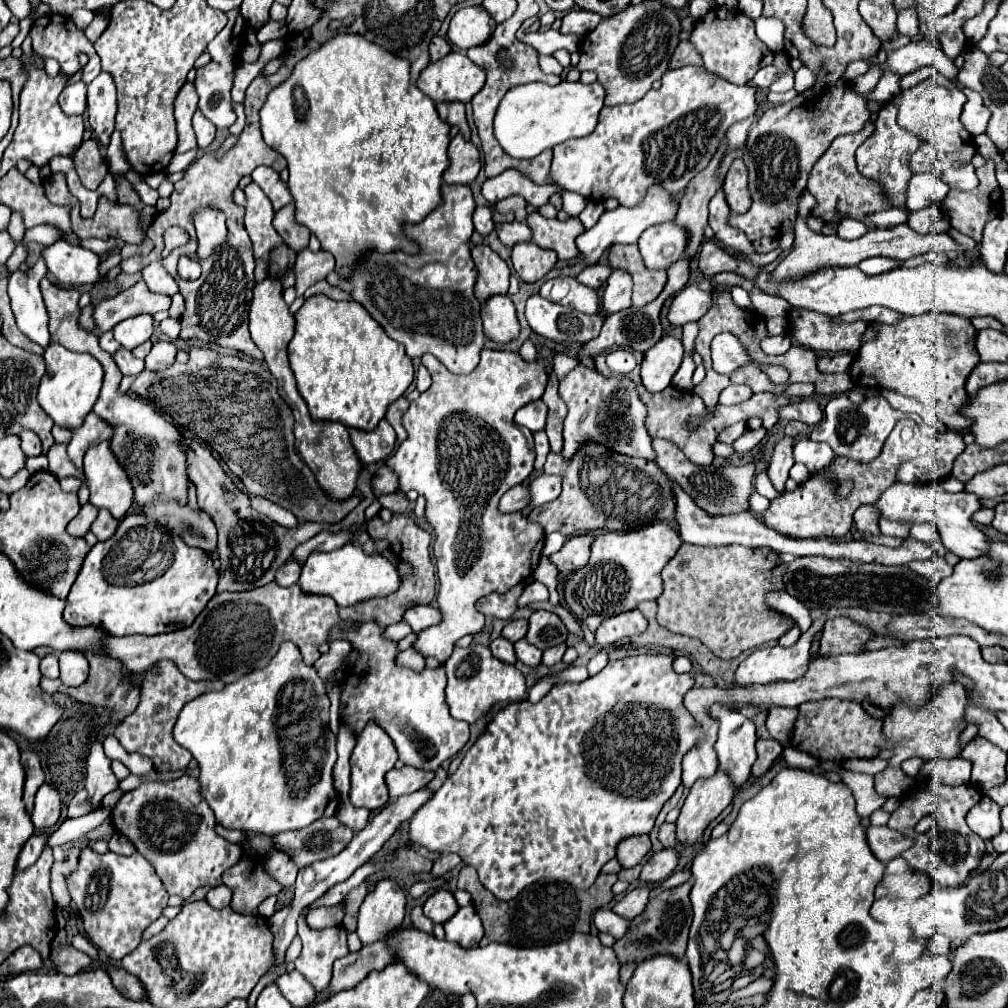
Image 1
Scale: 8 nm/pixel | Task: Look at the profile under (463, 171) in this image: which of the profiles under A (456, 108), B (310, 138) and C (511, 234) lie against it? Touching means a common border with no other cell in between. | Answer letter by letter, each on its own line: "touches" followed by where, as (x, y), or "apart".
A: touches (463, 136)
B: touches (448, 161)
C: apart

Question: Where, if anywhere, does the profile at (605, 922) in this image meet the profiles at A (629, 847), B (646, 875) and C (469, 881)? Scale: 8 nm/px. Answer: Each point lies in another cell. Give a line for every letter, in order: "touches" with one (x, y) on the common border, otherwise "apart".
A: apart
B: apart
C: touches (595, 912)

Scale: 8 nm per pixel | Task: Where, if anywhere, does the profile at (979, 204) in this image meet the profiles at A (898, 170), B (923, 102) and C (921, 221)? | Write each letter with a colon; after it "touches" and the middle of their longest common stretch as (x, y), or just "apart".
A: apart
B: touches (971, 188)
C: touches (946, 216)

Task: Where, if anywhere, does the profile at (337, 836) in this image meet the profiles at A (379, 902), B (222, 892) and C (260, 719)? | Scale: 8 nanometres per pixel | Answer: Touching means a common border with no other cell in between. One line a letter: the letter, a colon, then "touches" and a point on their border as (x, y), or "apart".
A: apart
B: apart
C: touches (303, 826)

